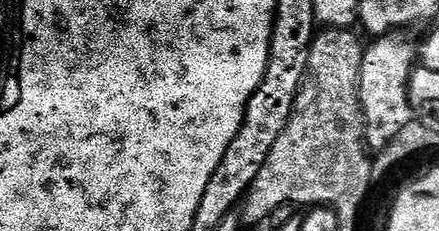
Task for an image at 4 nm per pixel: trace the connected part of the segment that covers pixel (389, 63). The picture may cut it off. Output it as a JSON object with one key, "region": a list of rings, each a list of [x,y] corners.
{"region":[[[400,31],[375,38],[364,50],[360,68],[360,102],[364,108],[364,140],[372,151],[384,149],[402,131],[413,124],[414,102],[409,96],[408,81],[418,65],[418,45]]]}

